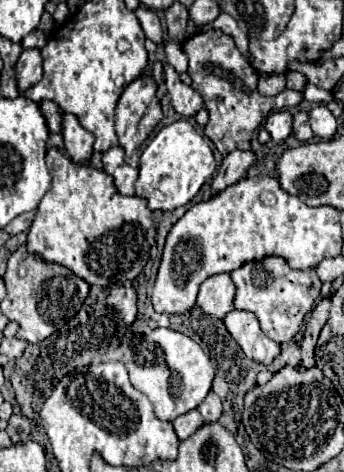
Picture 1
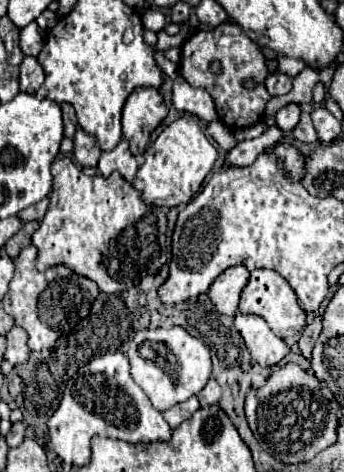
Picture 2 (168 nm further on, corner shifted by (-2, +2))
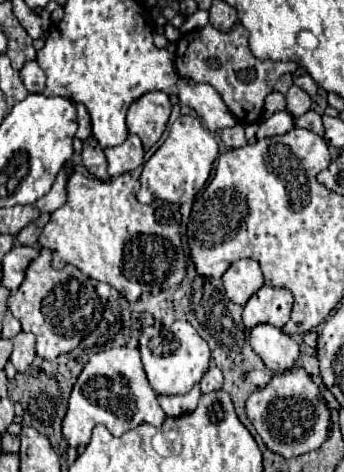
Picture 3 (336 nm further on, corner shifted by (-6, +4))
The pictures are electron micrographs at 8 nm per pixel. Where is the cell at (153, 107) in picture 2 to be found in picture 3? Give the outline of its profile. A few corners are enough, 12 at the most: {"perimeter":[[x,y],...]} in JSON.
{"perimeter":[[158,90],[130,106],[126,124],[150,150],[166,130],[172,104]]}

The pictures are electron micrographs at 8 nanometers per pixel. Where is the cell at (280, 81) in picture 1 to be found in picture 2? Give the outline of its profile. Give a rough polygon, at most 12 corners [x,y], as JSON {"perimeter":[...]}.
{"perimeter":[[270,74],[266,88],[270,96],[288,94],[292,78],[286,74]]}

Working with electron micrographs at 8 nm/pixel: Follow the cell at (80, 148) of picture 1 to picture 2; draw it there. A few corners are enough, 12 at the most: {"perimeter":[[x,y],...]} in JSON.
{"perimeter":[[78,128],[74,136],[74,158],[94,168],[102,150],[96,138]]}

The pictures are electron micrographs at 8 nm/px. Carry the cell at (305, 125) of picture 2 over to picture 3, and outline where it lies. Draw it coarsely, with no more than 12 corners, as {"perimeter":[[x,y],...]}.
{"perimeter":[[308,110],[294,120],[296,128],[324,134],[320,114]]}

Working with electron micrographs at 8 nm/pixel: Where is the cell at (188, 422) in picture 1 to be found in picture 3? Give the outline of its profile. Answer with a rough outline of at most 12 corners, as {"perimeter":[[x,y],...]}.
{"perimeter":[[198,384],[184,396],[158,396],[166,416],[178,418],[194,412]]}

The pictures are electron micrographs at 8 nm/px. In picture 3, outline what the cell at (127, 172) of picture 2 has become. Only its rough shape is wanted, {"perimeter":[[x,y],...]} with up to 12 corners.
{"perimeter":[[140,138],[106,148],[108,174],[136,170],[144,162]]}

